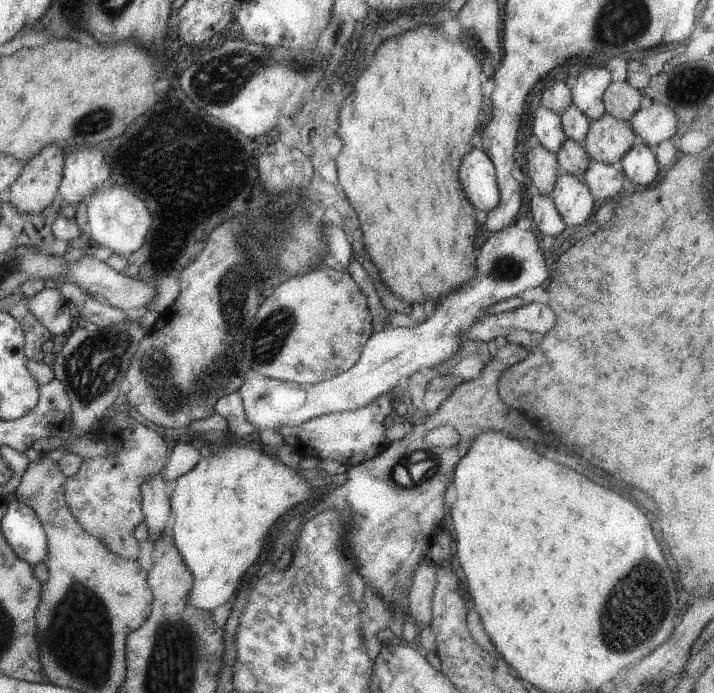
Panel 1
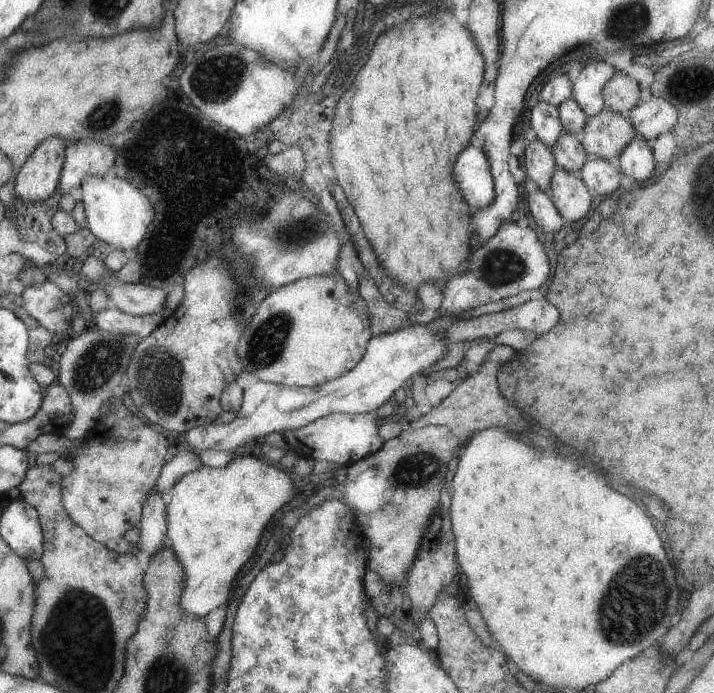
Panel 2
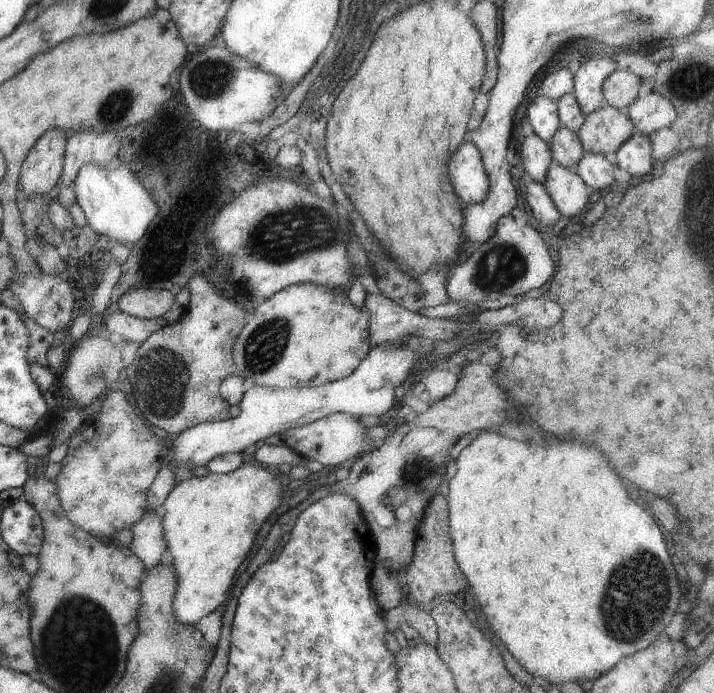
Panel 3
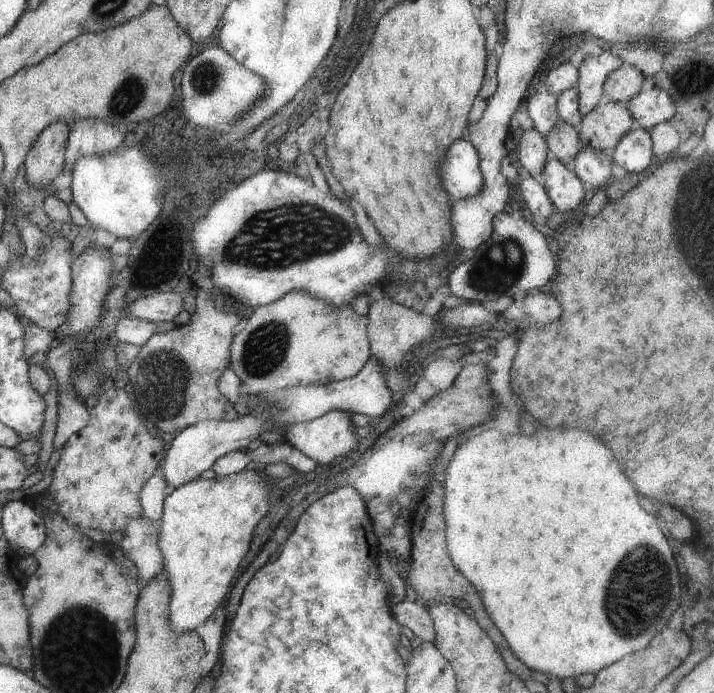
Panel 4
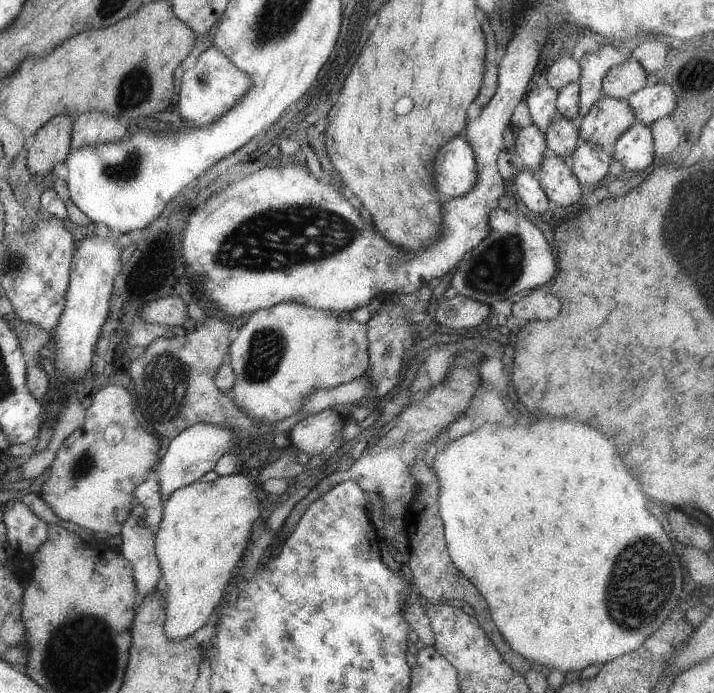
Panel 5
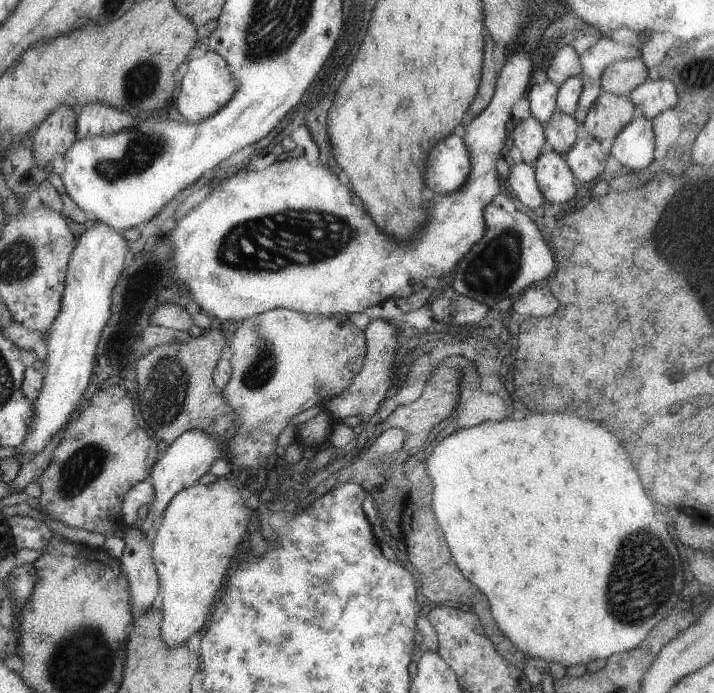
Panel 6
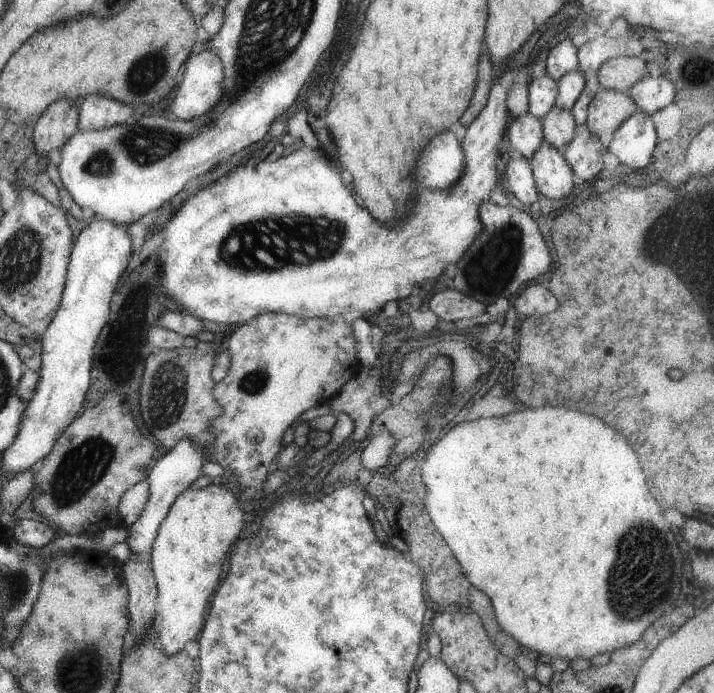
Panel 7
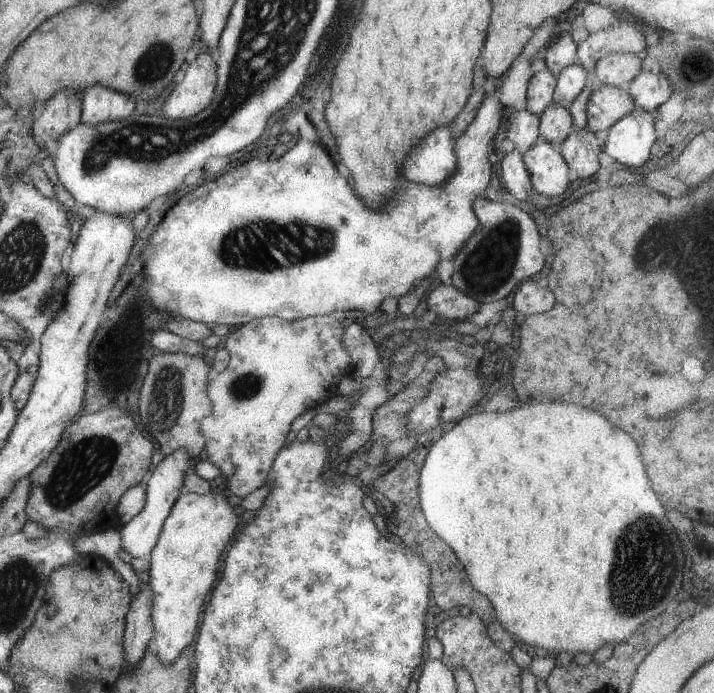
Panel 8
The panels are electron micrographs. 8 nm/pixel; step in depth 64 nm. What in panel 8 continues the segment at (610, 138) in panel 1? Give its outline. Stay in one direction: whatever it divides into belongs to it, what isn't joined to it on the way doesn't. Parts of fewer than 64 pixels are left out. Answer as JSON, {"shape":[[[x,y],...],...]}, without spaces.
{"shape":[[[601,85],[591,91],[586,104],[586,128],[592,133],[608,130],[633,110],[634,102],[624,88]]]}

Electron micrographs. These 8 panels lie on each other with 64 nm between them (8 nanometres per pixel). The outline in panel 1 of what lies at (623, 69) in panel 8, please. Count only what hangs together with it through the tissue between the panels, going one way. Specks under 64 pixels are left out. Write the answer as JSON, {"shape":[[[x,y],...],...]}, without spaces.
{"shape":[[[623,80],[611,81],[602,94],[604,112],[616,119],[628,121],[639,109],[641,92]]]}

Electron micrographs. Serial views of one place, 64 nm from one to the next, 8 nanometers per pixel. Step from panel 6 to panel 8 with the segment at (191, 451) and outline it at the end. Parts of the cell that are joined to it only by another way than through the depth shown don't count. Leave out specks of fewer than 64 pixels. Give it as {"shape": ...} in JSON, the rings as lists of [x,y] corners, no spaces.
{"shape":[[[183,447],[172,450],[165,455],[151,471],[151,476],[145,486],[145,504],[143,508],[129,522],[121,526],[120,546],[131,557],[148,557],[152,546],[155,546],[163,521],[167,518],[175,499],[183,491],[183,474],[189,466],[195,464],[196,459],[190,457]]]}

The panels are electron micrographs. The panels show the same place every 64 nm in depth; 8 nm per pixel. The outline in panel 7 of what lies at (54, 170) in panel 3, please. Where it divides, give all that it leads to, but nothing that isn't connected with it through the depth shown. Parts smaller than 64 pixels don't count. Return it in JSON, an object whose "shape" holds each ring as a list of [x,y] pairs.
{"shape":[[[60,98],[52,102],[35,121],[34,149],[39,155],[47,155],[53,148],[60,148],[77,130],[78,104],[72,99]]]}

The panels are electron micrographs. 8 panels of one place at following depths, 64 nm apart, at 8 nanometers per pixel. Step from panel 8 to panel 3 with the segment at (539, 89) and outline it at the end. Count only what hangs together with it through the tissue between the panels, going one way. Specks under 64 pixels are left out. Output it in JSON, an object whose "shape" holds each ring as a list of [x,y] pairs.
{"shape":[[[537,94],[534,100],[527,105],[526,114],[534,134],[548,144],[552,134],[560,127],[556,102]]]}

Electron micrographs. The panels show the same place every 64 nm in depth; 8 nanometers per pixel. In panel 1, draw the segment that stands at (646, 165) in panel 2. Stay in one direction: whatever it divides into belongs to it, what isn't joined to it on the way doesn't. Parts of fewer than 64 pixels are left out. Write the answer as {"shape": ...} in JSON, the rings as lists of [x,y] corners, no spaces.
{"shape":[[[637,140],[620,158],[622,174],[632,183],[647,186],[657,176],[657,163],[653,150]]]}

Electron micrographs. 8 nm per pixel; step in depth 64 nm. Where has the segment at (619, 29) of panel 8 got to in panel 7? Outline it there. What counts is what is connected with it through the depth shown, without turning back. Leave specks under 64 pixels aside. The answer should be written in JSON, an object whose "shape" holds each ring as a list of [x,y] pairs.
{"shape":[[[609,30],[577,49],[578,69],[583,75],[584,85],[569,110],[576,126],[585,124],[588,104],[600,89],[597,71],[603,62],[611,57],[637,57],[644,50],[637,40],[637,35],[630,30],[628,32],[627,37],[619,38],[617,33]]]}

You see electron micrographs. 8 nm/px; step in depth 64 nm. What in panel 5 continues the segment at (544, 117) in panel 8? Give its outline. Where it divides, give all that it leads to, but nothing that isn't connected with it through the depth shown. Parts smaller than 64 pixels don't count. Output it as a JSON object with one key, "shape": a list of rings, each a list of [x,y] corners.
{"shape":[[[555,112],[553,120],[544,131],[547,153],[559,156],[567,161],[571,157],[571,152],[578,144],[578,128],[576,123],[565,116]]]}

